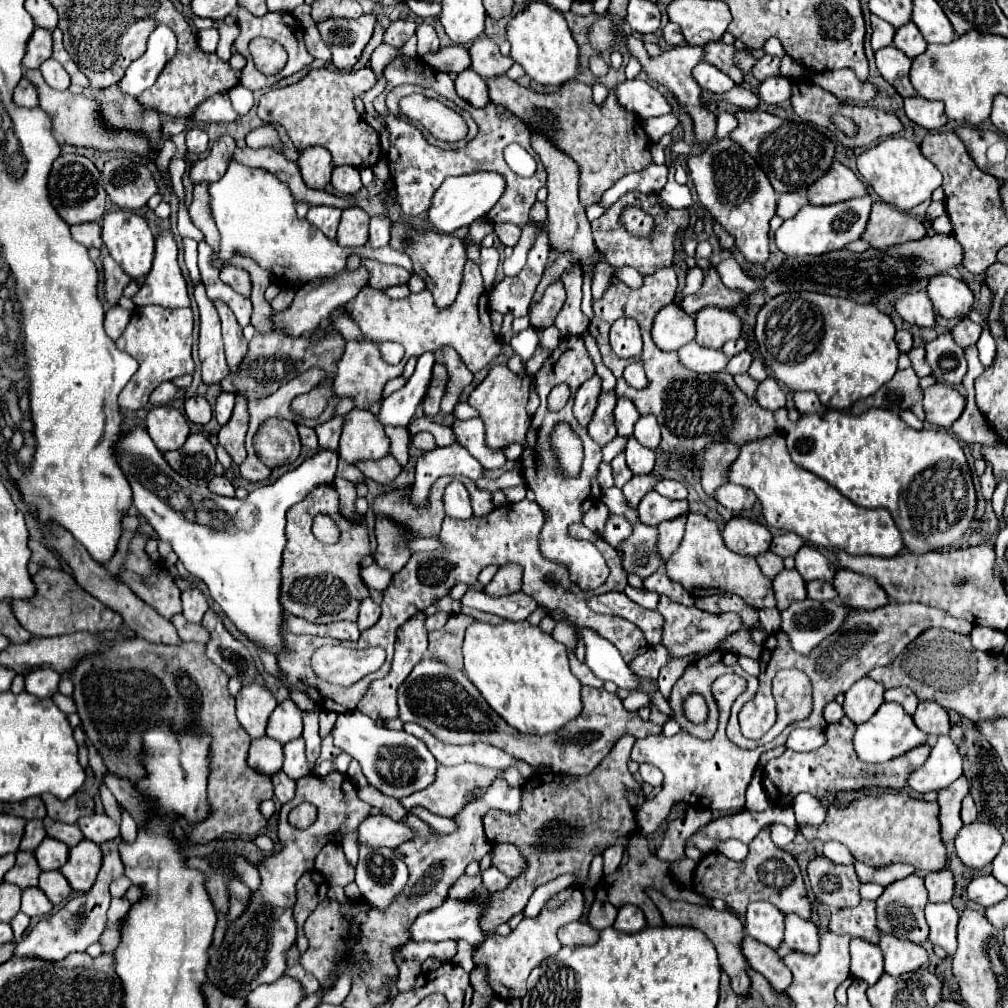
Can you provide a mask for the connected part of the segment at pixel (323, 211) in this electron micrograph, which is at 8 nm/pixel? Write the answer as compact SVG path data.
M310 207L308 211L308 221L318 227L328 239L336 239L336 229L340 221L340 209L336 207Z

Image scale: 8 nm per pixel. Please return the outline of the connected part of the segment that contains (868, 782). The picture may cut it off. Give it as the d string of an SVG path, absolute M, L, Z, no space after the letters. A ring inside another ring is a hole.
M842 717L836 723L828 723L826 727L826 743L814 751L808 753L798 753L792 749L786 749L780 757L770 759L764 767L764 789L768 793L768 799L774 805L788 807L792 805L794 797L798 793L812 793L816 799L824 799L826 795L834 795L838 791L858 791L864 787L888 787L902 791L908 785L908 777L912 771L920 769L928 755L930 755L930 745L924 745L920 749L912 749L910 753L904 753L902 757L896 757L890 763L882 765L866 765L864 761L858 761L854 747L852 747L852 735L856 733L856 725L848 719Z

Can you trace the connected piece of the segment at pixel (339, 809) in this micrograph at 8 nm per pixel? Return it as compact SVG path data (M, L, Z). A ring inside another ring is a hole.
M330 771L324 779L322 777L316 777L316 775L306 775L302 779L296 781L296 795L290 803L282 805L280 813L278 813L278 839L280 839L280 845L282 849L280 851L274 851L272 855L266 855L260 863L258 863L258 873L260 873L260 889L258 891L252 891L250 893L250 899L248 899L248 905L246 909L242 911L242 915L236 919L236 921L228 921L228 929L226 929L226 935L224 935L224 941L222 945L214 951L214 955L210 957L208 961L208 969L206 969L206 977L212 985L216 985L222 993L228 993L232 997L246 997L246 993L250 993L250 989L256 989L258 985L262 983L274 983L276 979L280 979L286 971L286 953L288 949L294 945L296 941L296 923L294 923L294 917L292 917L292 907L296 903L296 881L308 871L308 869L314 869L314 859L316 855L320 853L320 849L328 843L334 843L334 835L340 831L340 841L346 833L350 831L356 831L356 827L360 825L362 819L366 819L370 815L370 805L364 803L358 793L356 793L356 785L350 781L348 775L340 773L340 771ZM302 801L310 801L318 807L318 817L316 821L300 831L300 829L294 829L288 825L286 817L290 813L290 809L294 805L300 805Z

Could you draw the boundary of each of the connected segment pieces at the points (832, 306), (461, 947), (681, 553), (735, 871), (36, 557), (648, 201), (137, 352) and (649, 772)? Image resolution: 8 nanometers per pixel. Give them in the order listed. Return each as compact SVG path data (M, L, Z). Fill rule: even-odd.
M798 291L778 295L760 309L756 317L754 337L760 345L760 353L774 377L792 391L814 391L822 405L828 409L848 409L858 399L864 399L878 391L882 383L890 381L898 365L898 347L894 343L896 327L888 315L878 311L874 305L858 305L850 299L830 297L822 293ZM804 345L814 345L810 353L804 353Z
M458 939L456 942L457 953L452 961L456 963L456 965L460 965L466 972L470 973L474 968L472 959L473 947L462 939Z
M696 513L688 515L684 539L682 539L678 551L674 553L674 557L670 557L670 561L666 563L666 573L672 581L680 583L694 597L730 591L730 593L740 595L754 609L764 609L764 607L776 605L774 593L772 593L772 579L762 575L754 557L744 557L744 555L730 551L724 545L718 525L712 519L708 519L706 515L696 515Z
M762 829L748 847L748 857L742 863L726 859L722 853L708 853L706 857L702 857L694 871L694 889L710 901L722 899L740 917L746 913L748 903L770 901L786 915L796 913L802 919L810 919L810 899L806 895L804 879L796 859L788 851L782 851L772 843L768 829Z
M30 541L30 549L32 549L32 559L30 559L28 569L30 569L32 575L34 575L38 569L42 569L42 567L60 569L58 559L54 557L54 553L52 553L48 547L44 547L44 545L38 543L38 541Z
M630 191L626 195L622 195L610 209L596 221L592 221L592 235L594 235L594 243L598 247L598 251L602 251L604 259L612 265L612 267L634 267L638 269L642 275L650 275L662 267L672 267L674 263L674 255L676 255L676 249L674 249L674 241L678 239L678 231L680 229L688 229L690 225L690 213L688 209L678 209L678 211L672 211L670 207L666 207L664 203L658 201L658 197L654 193L650 195L642 195L638 191ZM624 205L638 205L640 209L652 213L656 217L656 229L654 229L654 237L650 241L638 241L636 237L630 237L626 233L626 229L622 229L622 223L620 223L620 211Z
M146 305L142 309L132 311L132 319L116 341L116 347L138 361L138 371L126 383L126 387L118 395L120 407L140 409L148 403L150 393L164 381L186 375L194 371L192 361L192 311L190 309L162 309L158 305Z
M640 765L640 775L646 783L650 783L654 787L658 787L662 783L662 773L654 765Z

